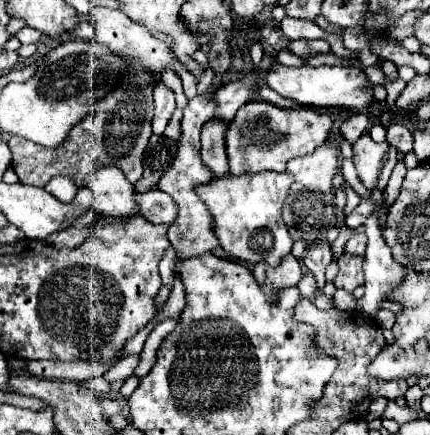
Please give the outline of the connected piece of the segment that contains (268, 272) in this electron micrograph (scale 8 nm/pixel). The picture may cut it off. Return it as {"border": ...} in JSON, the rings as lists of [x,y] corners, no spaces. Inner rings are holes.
{"border":[[[291,254],[285,260],[281,260],[281,264],[277,268],[269,268],[269,264],[255,264],[251,266],[253,276],[257,278],[257,282],[271,286],[271,290],[279,290],[279,288],[287,288],[287,286],[295,286],[303,272],[301,272],[301,264],[299,260]]]}

